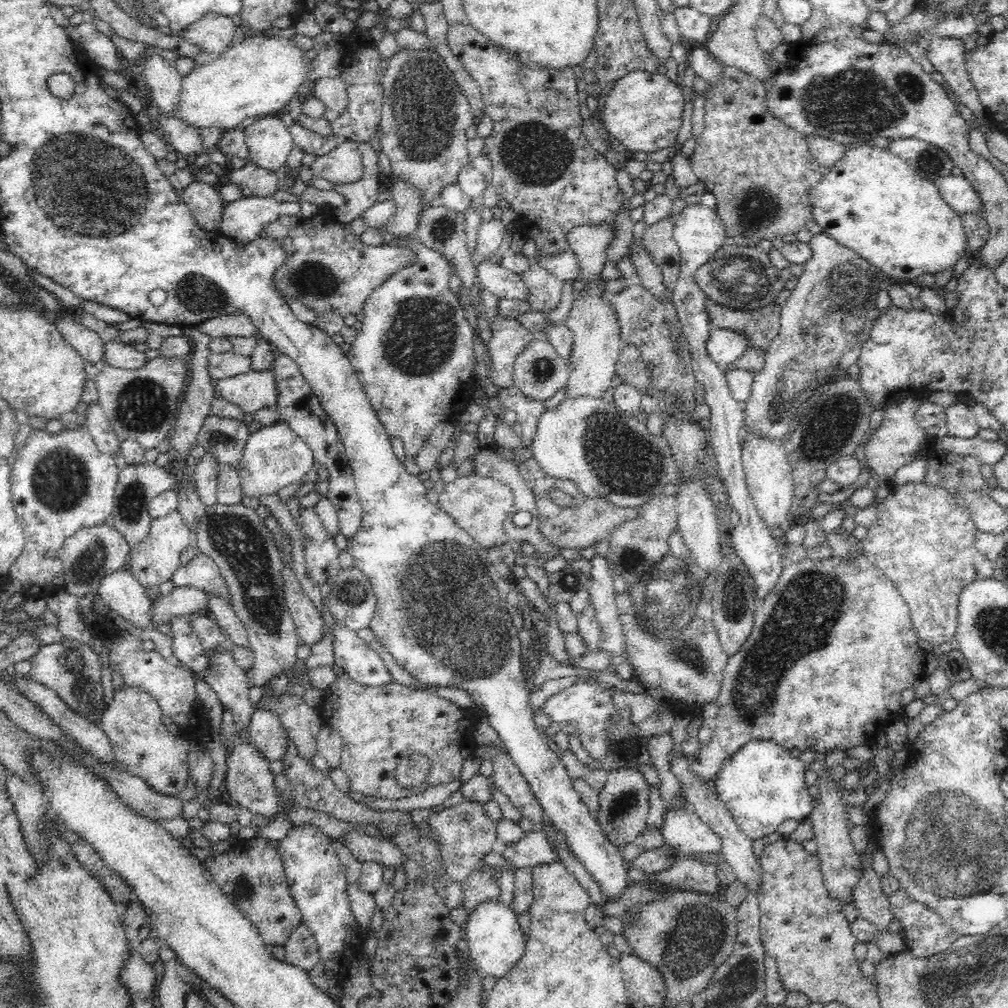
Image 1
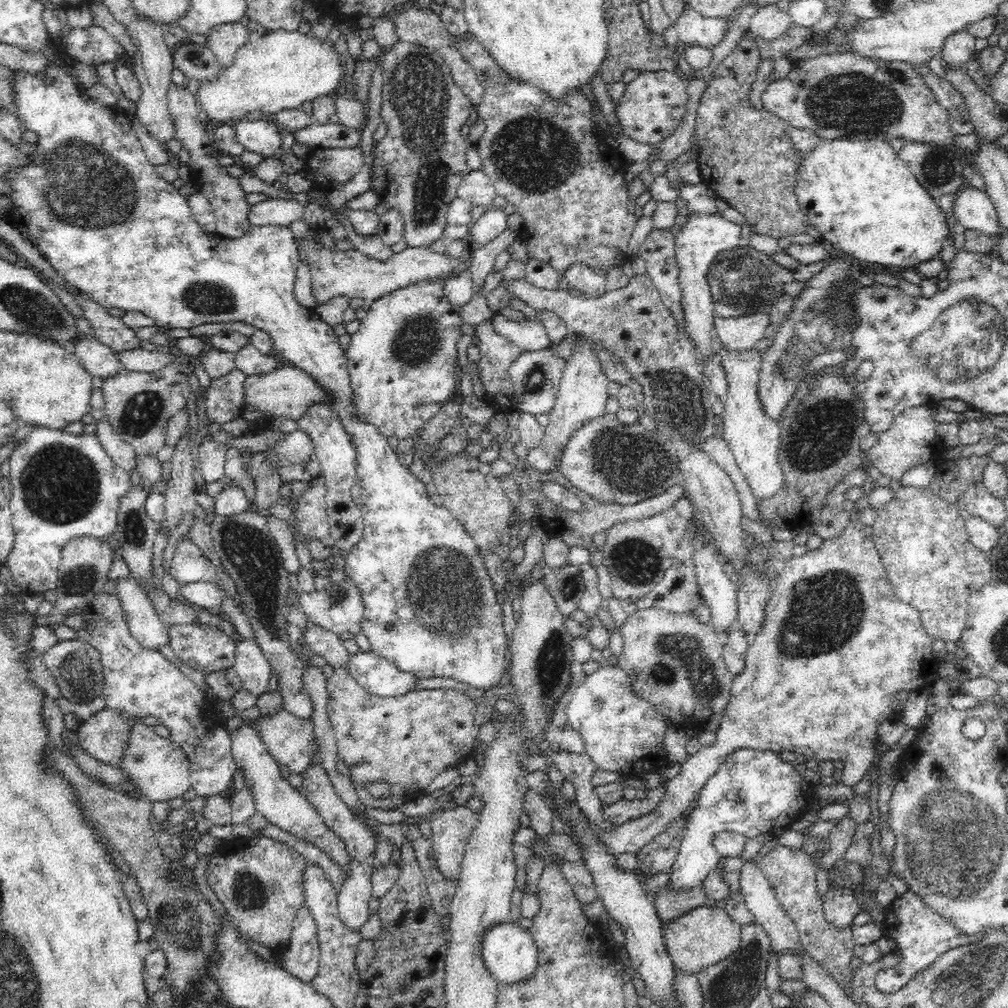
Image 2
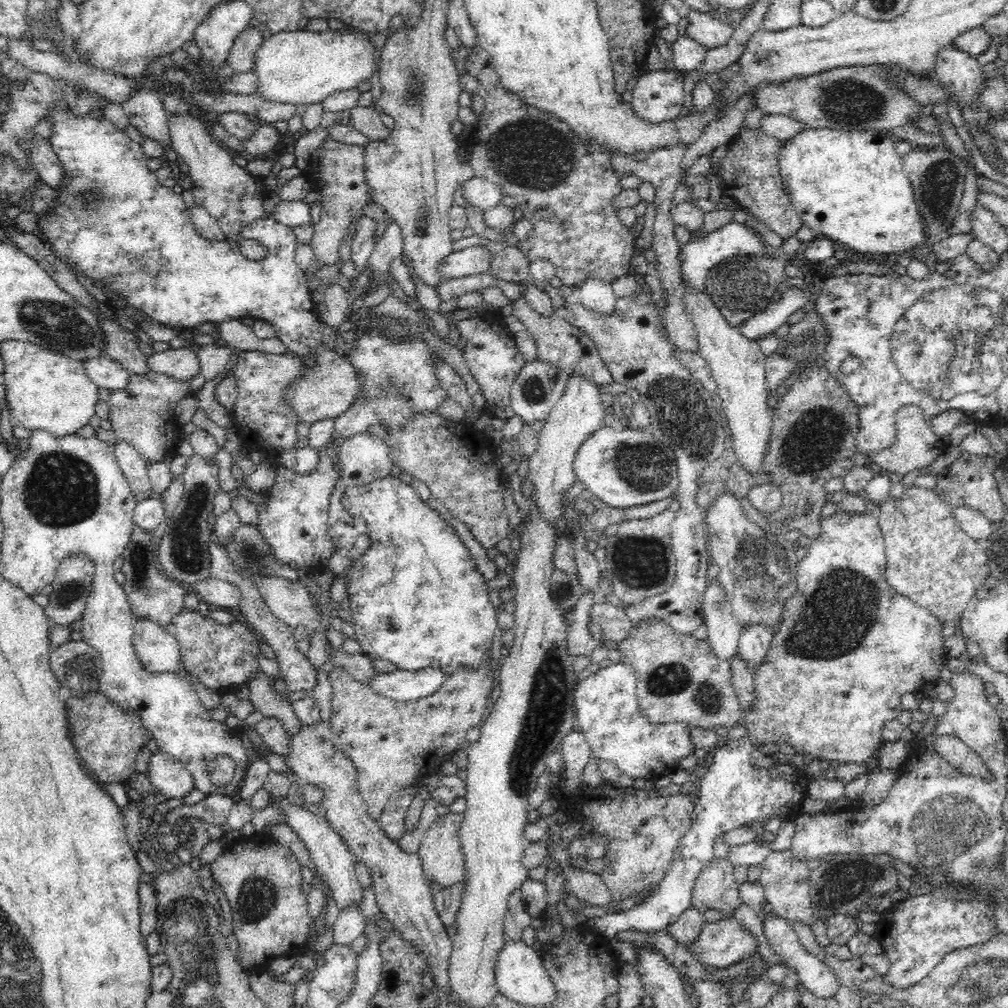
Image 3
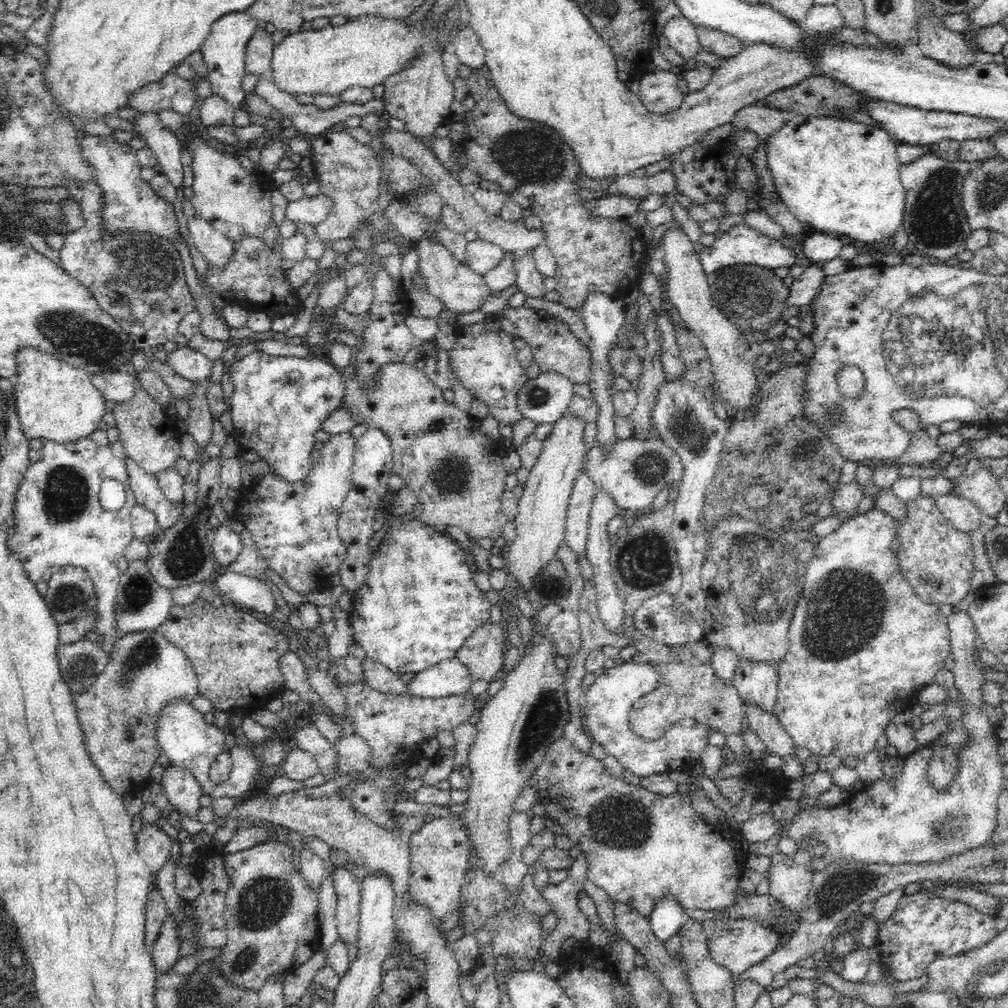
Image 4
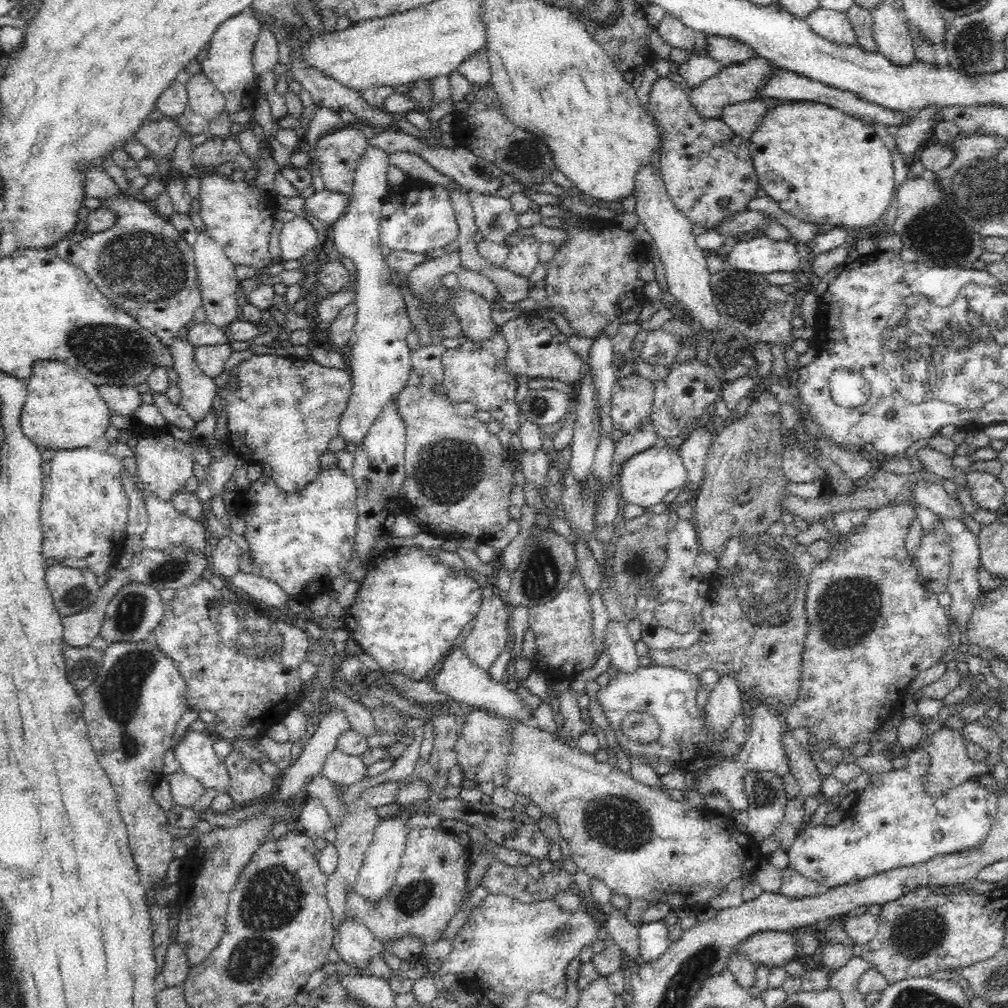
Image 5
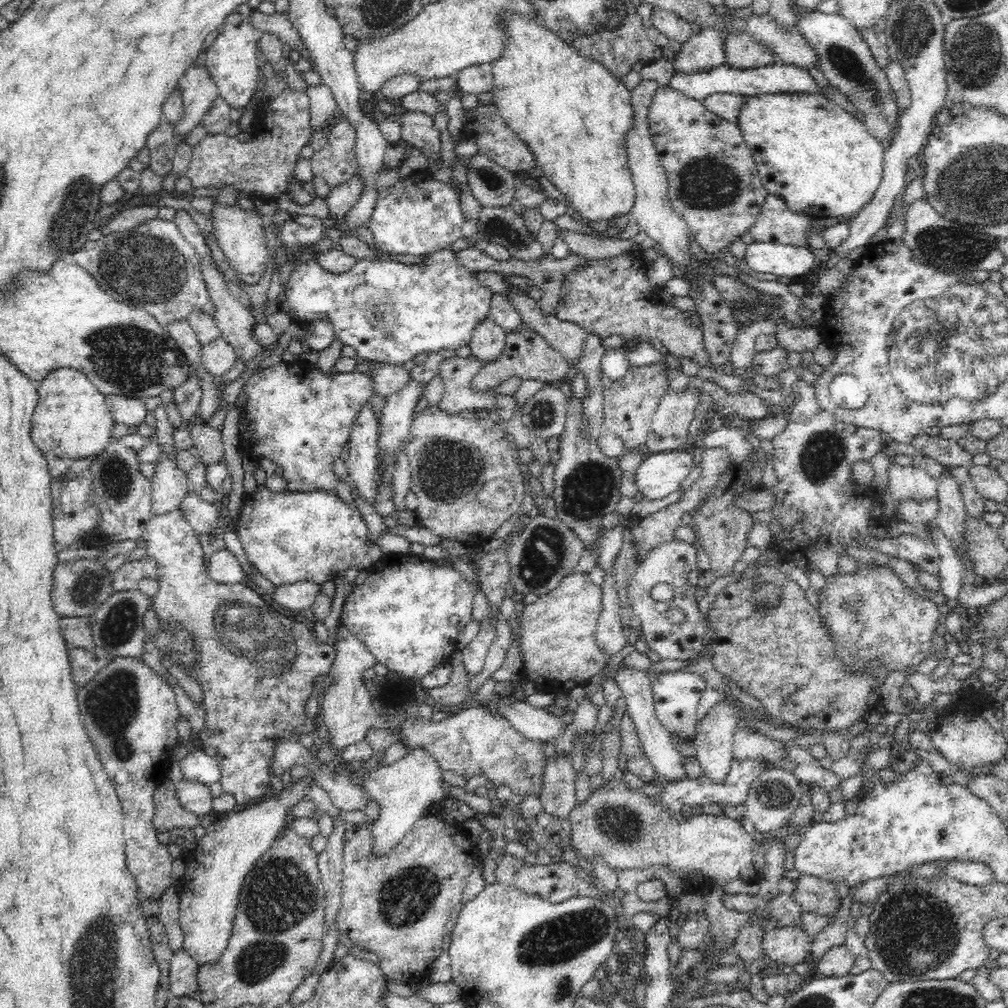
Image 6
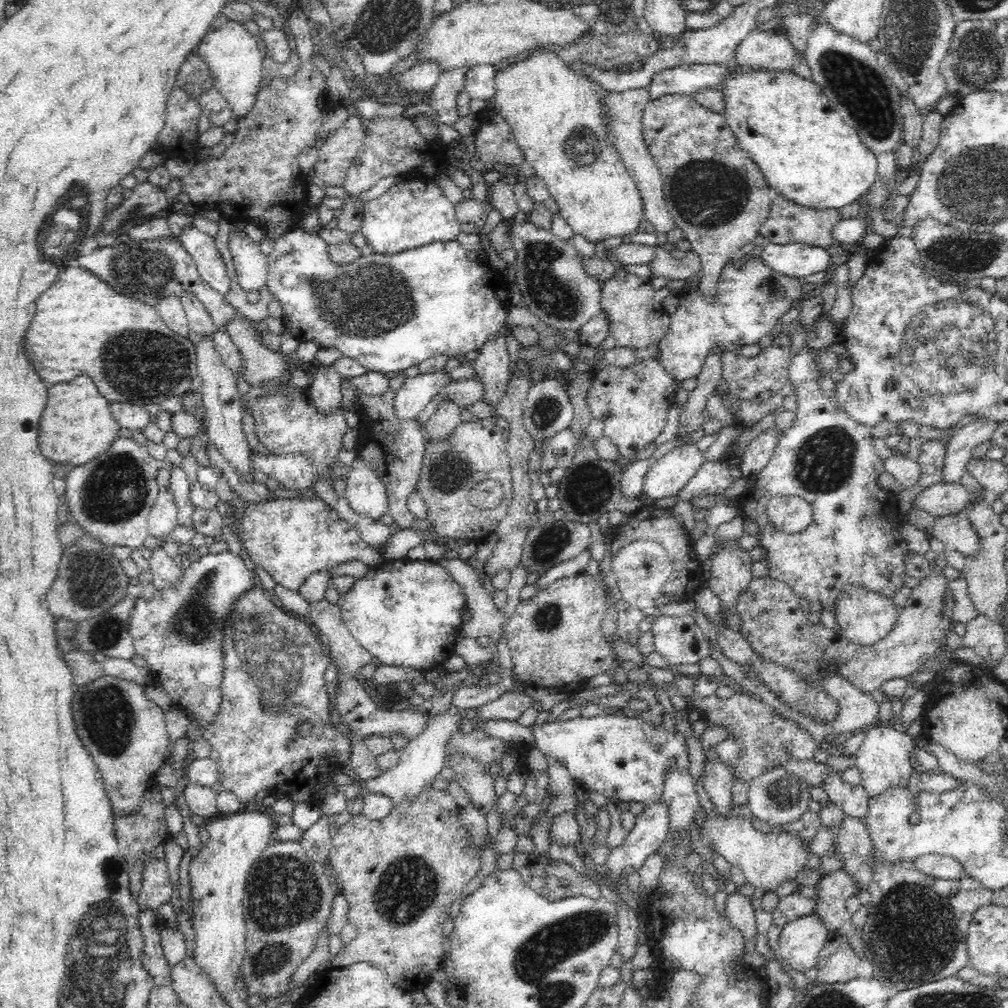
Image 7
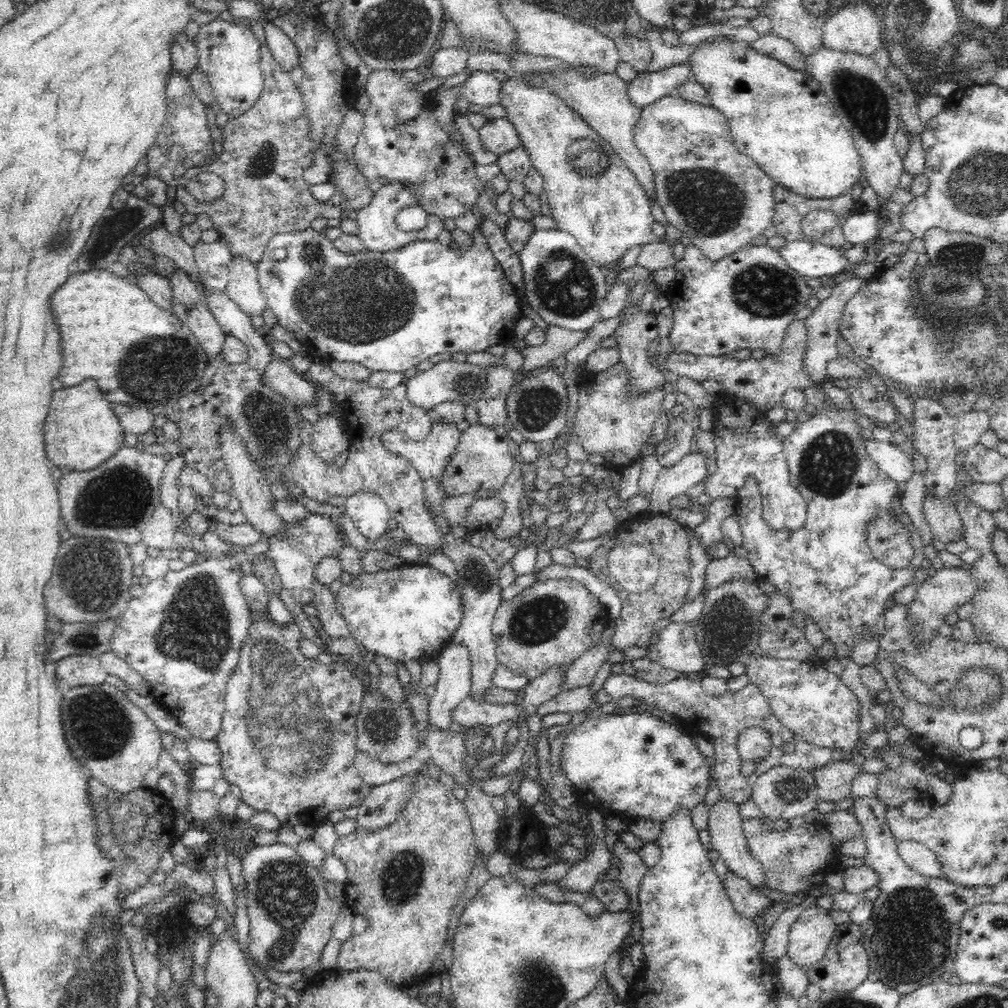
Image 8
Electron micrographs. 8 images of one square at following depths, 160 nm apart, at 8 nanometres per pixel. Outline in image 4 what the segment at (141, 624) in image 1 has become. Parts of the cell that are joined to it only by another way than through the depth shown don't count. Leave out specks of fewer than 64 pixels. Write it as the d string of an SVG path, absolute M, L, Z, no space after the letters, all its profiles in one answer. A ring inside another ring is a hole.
M157 630L154 631L142 631L135 633L128 633L121 635L114 648L107 654L106 668L96 677L96 680L80 694L75 695L75 705L78 710L78 723L82 728L82 735L86 737L86 753L90 754L90 759L94 761L94 765L98 768L98 771L102 774L104 781L113 789L114 793L117 793L122 797L122 794L128 794L128 792L136 793L136 790L140 789L142 784L146 784L146 780L150 777L152 768L155 768L157 759L163 754L162 746L158 745L157 732L158 732L158 720L161 719L162 711L166 707L169 707L170 703L176 703L177 700L182 699L182 702L188 702L198 695L198 679L196 671L194 671L193 664L186 658L184 651L174 646L170 640L166 639L164 635L161 635Z

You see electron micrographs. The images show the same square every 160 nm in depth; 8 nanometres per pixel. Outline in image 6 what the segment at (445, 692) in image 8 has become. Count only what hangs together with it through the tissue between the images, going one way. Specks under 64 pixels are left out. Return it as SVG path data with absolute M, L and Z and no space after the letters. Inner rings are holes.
M412 749L401 760L391 766L370 768L364 774L365 790L369 799L379 804L380 812L375 821L371 821L364 810L344 812L333 806L326 791L316 784L308 790L306 799L312 800L321 812L325 812L330 819L340 819L356 825L366 825L372 832L372 858L384 857L394 849L401 839L410 832L414 823L420 820L422 814L431 804L439 803L444 797L442 789L443 770L441 764L436 763L428 750Z

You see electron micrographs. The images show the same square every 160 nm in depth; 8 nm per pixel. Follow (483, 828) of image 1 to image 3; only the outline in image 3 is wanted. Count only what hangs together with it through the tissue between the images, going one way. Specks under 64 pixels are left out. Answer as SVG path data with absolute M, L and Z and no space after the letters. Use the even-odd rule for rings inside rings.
M463 813L438 815L423 834L418 850L422 862L424 877L430 886L452 887L453 884L465 880L465 857L461 848L460 824Z

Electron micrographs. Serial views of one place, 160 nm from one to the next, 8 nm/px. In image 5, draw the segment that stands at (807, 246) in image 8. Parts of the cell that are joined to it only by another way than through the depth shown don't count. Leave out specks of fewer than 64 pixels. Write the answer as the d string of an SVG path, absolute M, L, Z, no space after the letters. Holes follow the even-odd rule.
M762 235L739 240L728 252L726 262L727 267L764 275L774 272L796 274L800 270L800 254L792 244Z

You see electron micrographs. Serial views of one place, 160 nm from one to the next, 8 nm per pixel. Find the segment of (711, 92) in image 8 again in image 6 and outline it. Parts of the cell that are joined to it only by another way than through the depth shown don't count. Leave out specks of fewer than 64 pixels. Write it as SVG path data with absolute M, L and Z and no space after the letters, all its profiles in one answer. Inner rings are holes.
M776 92L763 93L762 96L744 96L742 108L739 109L736 123L740 127L742 138L748 145L751 155L757 164L757 169L762 184L767 188L769 193L780 197L787 207L798 214L807 214L815 218L830 218L830 216L856 216L863 206L874 198L874 192L878 190L880 182L882 182L882 170L884 168L885 149L878 139L870 135L866 130L866 125L862 121L858 121L856 117L836 105L832 100L828 99L824 94L810 92Z

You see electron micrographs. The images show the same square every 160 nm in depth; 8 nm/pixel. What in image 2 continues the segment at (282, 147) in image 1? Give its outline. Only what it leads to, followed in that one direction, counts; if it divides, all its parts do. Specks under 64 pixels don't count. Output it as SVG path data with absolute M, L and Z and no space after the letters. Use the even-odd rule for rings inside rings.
M246 119L231 122L236 129L238 142L250 152L260 154L262 158L277 158L276 150L282 146L282 128L274 121L246 121Z

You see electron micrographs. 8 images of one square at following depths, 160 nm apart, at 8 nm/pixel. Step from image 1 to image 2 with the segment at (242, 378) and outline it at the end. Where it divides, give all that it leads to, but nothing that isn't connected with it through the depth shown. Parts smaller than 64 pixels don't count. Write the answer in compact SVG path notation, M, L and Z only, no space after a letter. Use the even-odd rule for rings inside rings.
M287 363L280 368L273 368L269 373L246 376L244 380L243 404L249 404L256 410L267 416L285 416L292 420L298 420L305 415L308 407L312 405L328 405L329 392L320 389L314 379L306 375L304 371Z

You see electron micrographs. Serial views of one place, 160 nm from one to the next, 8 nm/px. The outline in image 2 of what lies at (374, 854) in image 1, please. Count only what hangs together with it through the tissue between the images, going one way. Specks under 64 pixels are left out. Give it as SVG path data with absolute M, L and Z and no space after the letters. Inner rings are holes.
M316 758L316 760L312 762L312 766L301 775L304 779L301 791L317 810L317 813L322 817L324 824L330 830L333 830L336 836L339 836L344 841L348 855L356 859L359 863L371 861L374 857L376 842L378 842L378 840L374 837L372 829L361 820L356 819L352 810L350 810L340 797L337 796L329 775L323 767L322 758Z

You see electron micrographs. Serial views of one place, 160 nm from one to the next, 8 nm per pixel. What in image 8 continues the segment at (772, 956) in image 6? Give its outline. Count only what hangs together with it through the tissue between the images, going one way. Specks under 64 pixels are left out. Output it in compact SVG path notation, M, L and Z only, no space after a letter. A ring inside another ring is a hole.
M813 905L804 909L790 927L787 955L807 971L822 960L836 928L828 910Z

